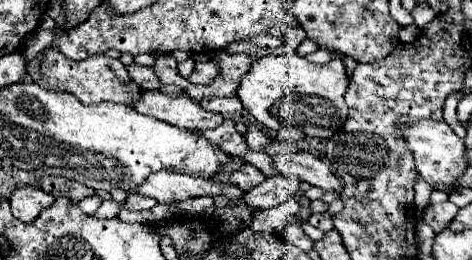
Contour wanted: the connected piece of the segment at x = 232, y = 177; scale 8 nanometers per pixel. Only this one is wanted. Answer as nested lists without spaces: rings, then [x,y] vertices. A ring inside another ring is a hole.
[[[244,164],[240,170],[236,170],[232,174],[226,174],[226,172],[216,174],[216,178],[218,178],[218,182],[234,182],[244,192],[248,192],[250,188],[264,182],[264,174],[258,168],[254,168],[252,164]]]

